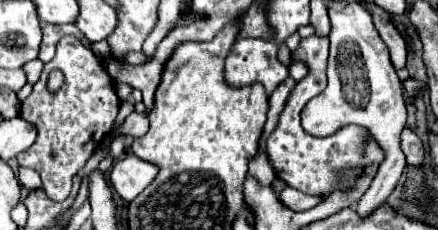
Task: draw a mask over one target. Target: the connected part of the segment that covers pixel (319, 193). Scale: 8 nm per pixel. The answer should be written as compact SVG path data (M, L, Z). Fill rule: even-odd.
M307 37L301 39L299 49L293 53L295 59L301 59L309 65L309 75L299 81L291 95L285 101L285 107L279 115L277 127L273 129L273 133L267 137L267 153L271 159L271 165L275 167L275 173L281 181L285 181L287 185L307 193L307 195L315 195L315 197L327 197L335 191L349 191L355 187L355 181L363 175L363 169L369 165L363 165L363 161L367 159L367 149L369 145L373 145L373 163L381 163L385 159L385 153L381 149L381 145L377 143L377 139L369 133L369 129L359 127L359 125L347 125L343 129L339 129L337 133L329 135L329 137L313 137L309 133L305 133L305 129L301 127L301 109L305 107L305 103L319 95L327 85L327 51L329 51L329 39L327 37ZM341 169L359 169L359 173L353 179L345 179L341 177Z

